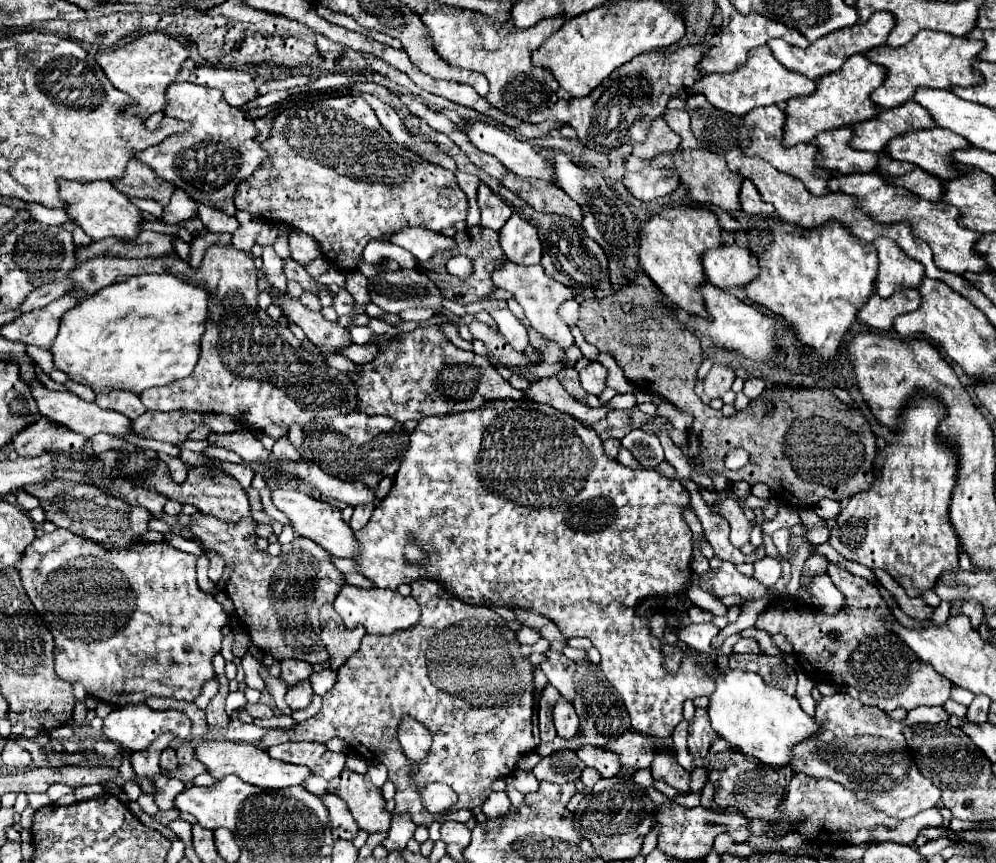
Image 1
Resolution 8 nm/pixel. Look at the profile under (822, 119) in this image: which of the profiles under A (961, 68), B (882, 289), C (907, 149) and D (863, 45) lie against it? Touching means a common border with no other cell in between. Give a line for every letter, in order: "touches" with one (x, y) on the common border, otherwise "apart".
A: touches (881, 83)
B: apart
C: apart
D: touches (841, 67)

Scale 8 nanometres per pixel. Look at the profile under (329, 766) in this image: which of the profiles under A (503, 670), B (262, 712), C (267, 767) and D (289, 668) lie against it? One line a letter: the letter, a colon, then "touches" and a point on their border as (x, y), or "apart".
A: touches (297, 741)
B: apart
C: touches (289, 762)
D: apart

